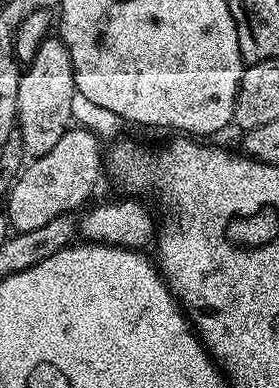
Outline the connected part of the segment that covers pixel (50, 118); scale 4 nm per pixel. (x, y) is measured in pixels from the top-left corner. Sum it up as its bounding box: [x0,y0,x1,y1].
[16,36,74,159]

